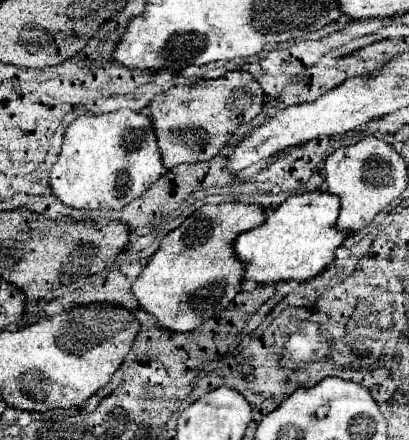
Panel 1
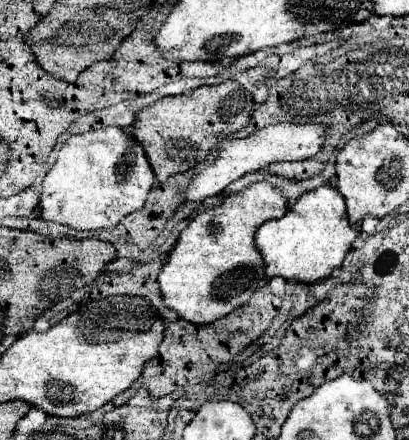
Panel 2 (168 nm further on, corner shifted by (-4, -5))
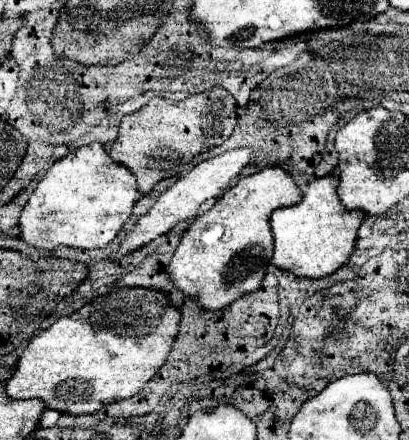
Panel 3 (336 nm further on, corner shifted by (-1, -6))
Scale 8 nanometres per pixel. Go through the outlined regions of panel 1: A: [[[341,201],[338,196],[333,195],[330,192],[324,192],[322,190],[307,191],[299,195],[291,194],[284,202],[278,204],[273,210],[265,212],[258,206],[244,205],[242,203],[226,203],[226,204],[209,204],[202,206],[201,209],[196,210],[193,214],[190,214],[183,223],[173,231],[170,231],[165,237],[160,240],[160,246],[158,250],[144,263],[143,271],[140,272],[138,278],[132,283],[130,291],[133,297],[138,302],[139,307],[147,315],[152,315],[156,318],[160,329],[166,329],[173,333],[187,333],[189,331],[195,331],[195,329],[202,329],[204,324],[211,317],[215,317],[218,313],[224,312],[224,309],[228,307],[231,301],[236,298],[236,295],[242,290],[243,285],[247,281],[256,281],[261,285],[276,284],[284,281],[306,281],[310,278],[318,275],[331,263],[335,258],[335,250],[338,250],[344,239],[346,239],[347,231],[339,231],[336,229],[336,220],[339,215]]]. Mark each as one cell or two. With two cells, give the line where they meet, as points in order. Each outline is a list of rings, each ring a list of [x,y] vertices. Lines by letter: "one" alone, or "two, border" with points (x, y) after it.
A: two, border (267, 212), (263, 221), (233, 241), (234, 254), (243, 267), (241, 277), (244, 283)

